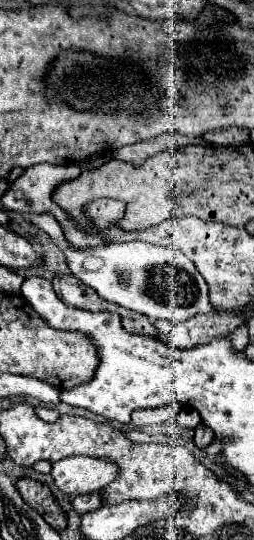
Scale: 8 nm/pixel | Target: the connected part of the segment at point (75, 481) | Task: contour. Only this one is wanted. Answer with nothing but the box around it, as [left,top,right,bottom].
[51,456,117,496]

